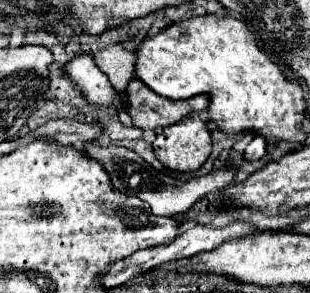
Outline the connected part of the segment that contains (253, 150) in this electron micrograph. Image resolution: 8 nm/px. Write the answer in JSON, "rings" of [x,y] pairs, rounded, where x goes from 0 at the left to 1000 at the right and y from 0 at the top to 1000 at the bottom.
{"rings":[[[829,461],[829,468],[797,495],[784,536],[790,536],[790,549],[823,549],[823,543],[848,543],[855,522],[861,522],[861,488],[855,488],[848,468]]]}

